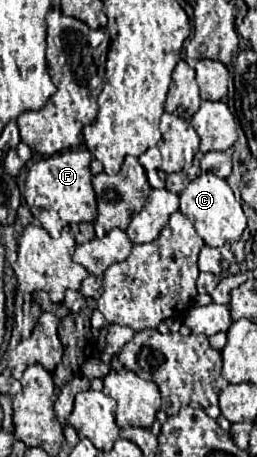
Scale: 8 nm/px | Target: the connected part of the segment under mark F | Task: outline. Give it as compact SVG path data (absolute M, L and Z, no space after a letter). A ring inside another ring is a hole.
M65 150L59 154L53 154L45 160L39 160L31 166L27 180L25 180L25 200L31 208L31 214L41 222L41 226L51 234L51 238L57 238L63 230L63 226L69 224L81 224L81 222L93 222L97 216L97 202L95 192L91 186L91 154L89 150ZM37 196L47 196L51 202L51 208L35 208L34 202Z

